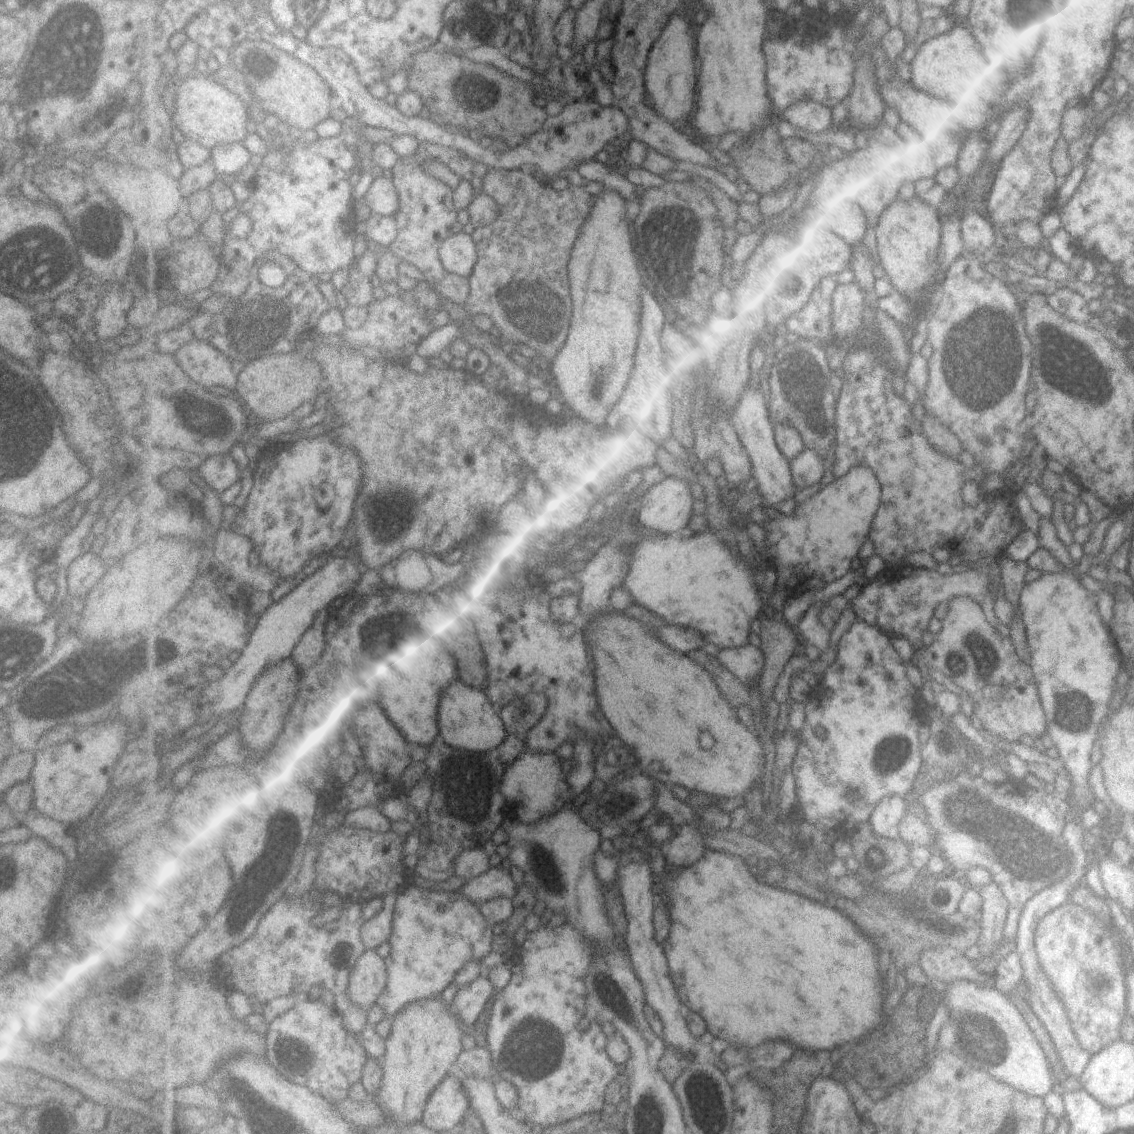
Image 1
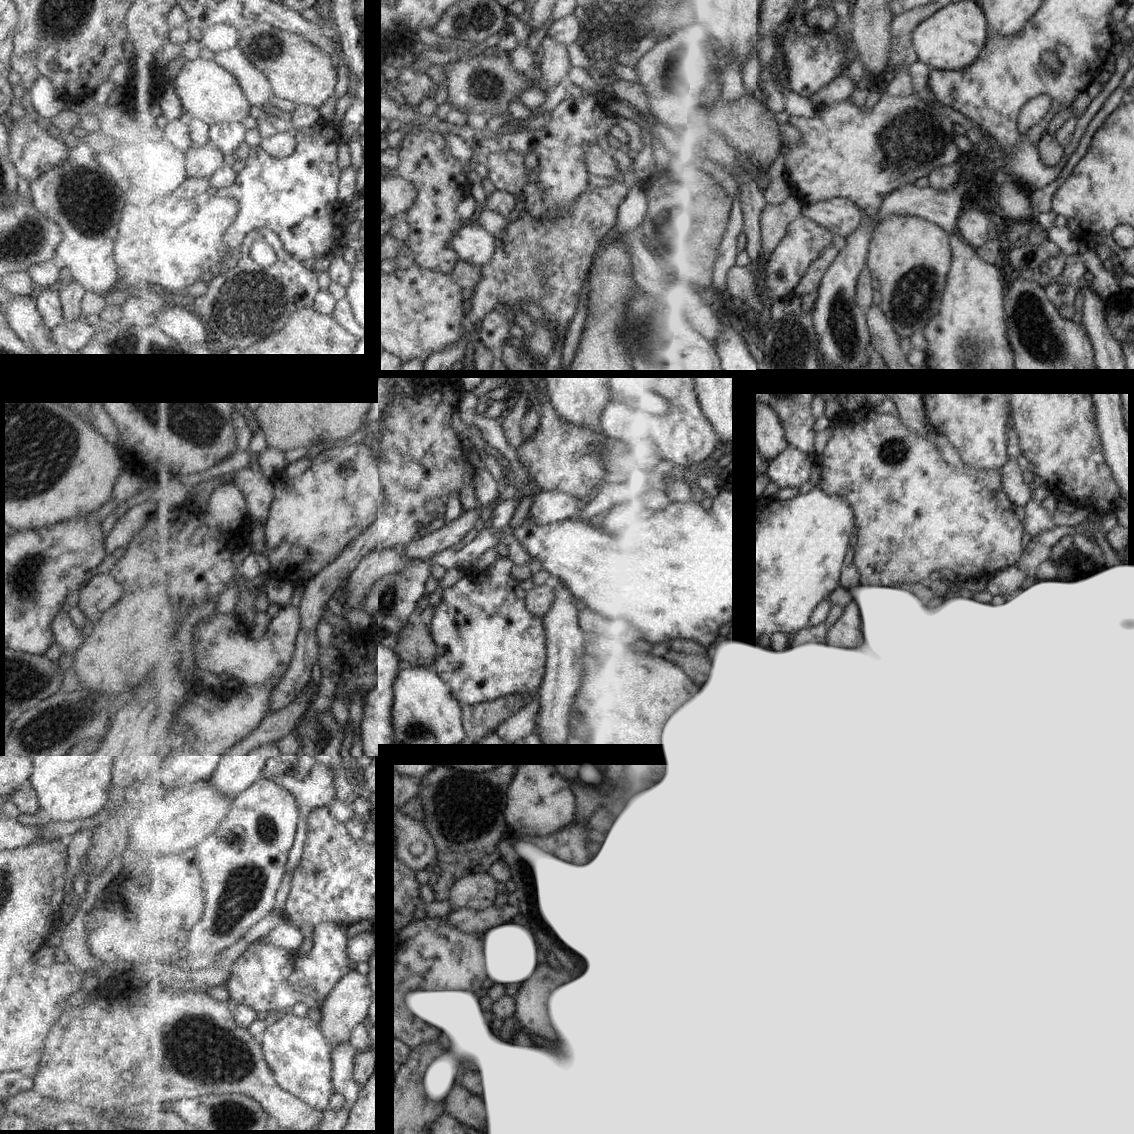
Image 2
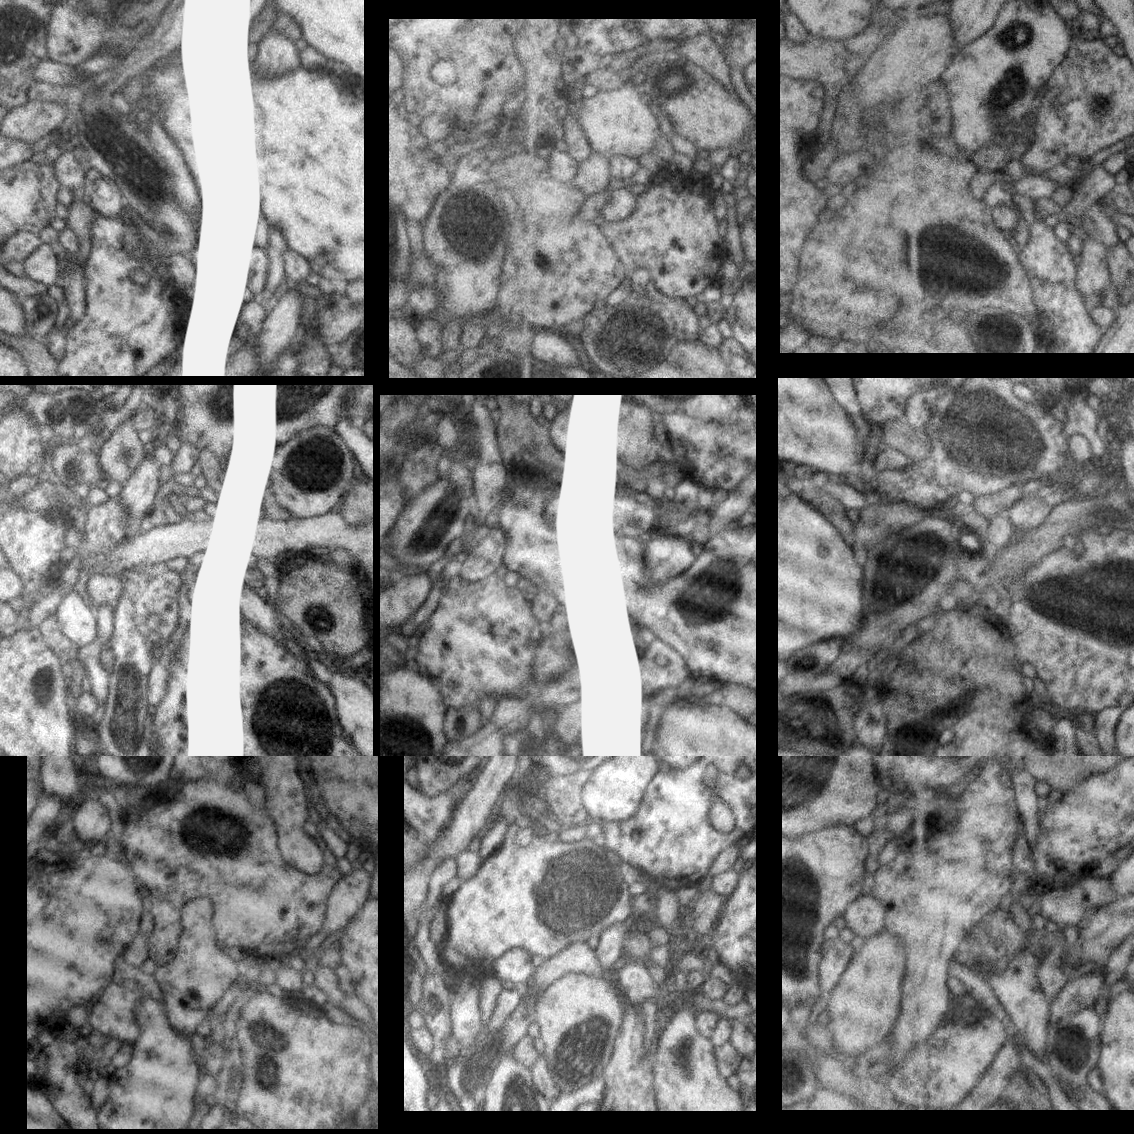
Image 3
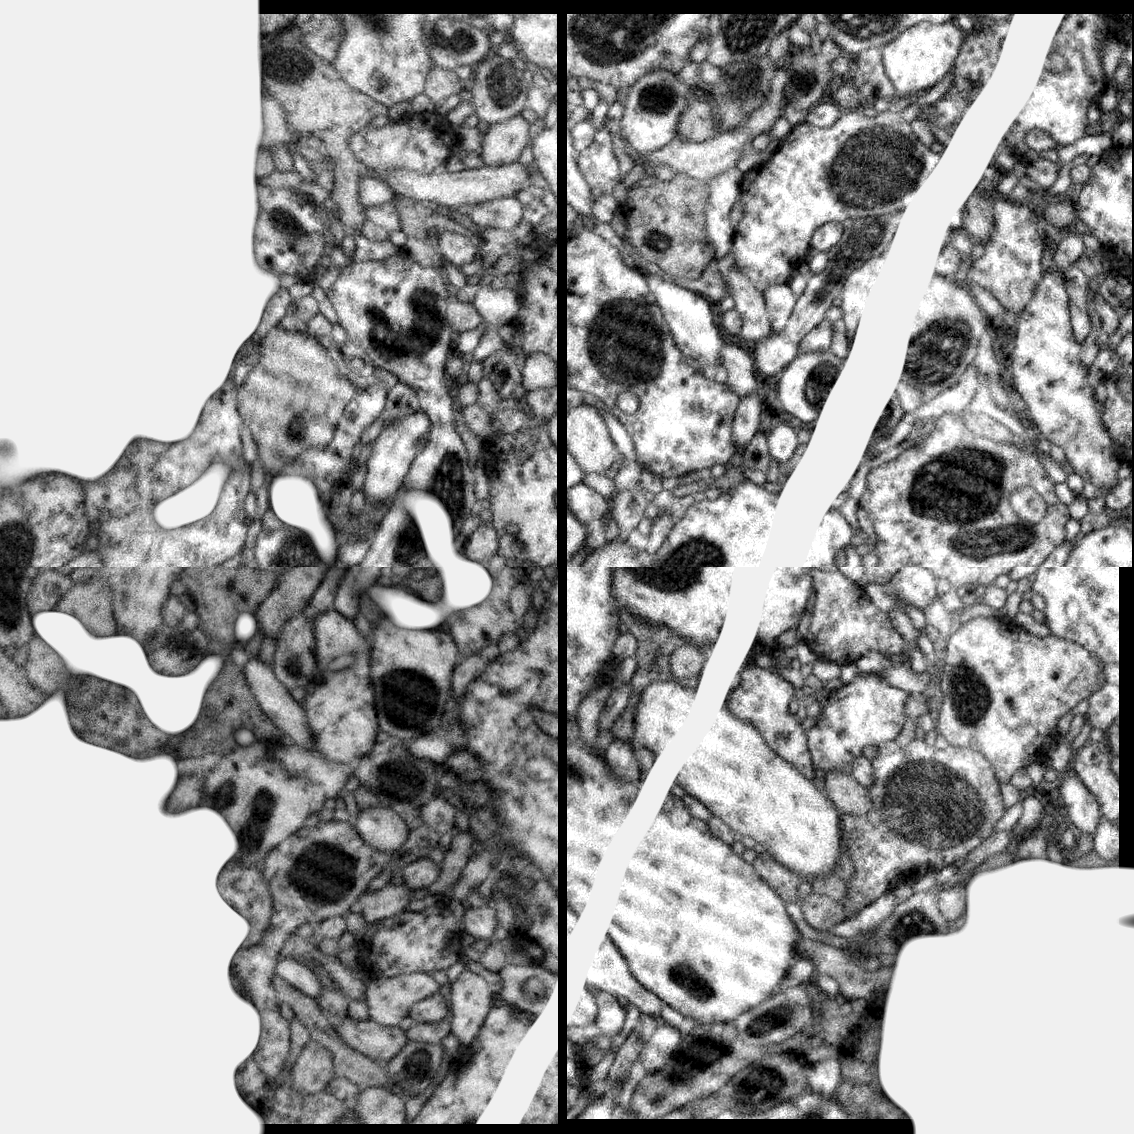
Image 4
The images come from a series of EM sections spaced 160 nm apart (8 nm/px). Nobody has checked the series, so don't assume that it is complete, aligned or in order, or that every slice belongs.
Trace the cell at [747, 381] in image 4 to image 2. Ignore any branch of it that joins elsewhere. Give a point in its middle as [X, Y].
[770, 433]

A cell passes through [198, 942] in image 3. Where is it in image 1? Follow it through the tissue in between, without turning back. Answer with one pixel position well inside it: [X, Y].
[902, 601]

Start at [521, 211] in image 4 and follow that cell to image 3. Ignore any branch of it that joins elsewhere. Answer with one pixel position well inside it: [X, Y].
[104, 589]

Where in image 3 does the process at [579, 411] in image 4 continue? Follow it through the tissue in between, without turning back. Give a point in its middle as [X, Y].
[628, 431]

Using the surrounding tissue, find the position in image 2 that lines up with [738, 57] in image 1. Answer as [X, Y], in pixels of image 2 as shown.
[749, 32]

